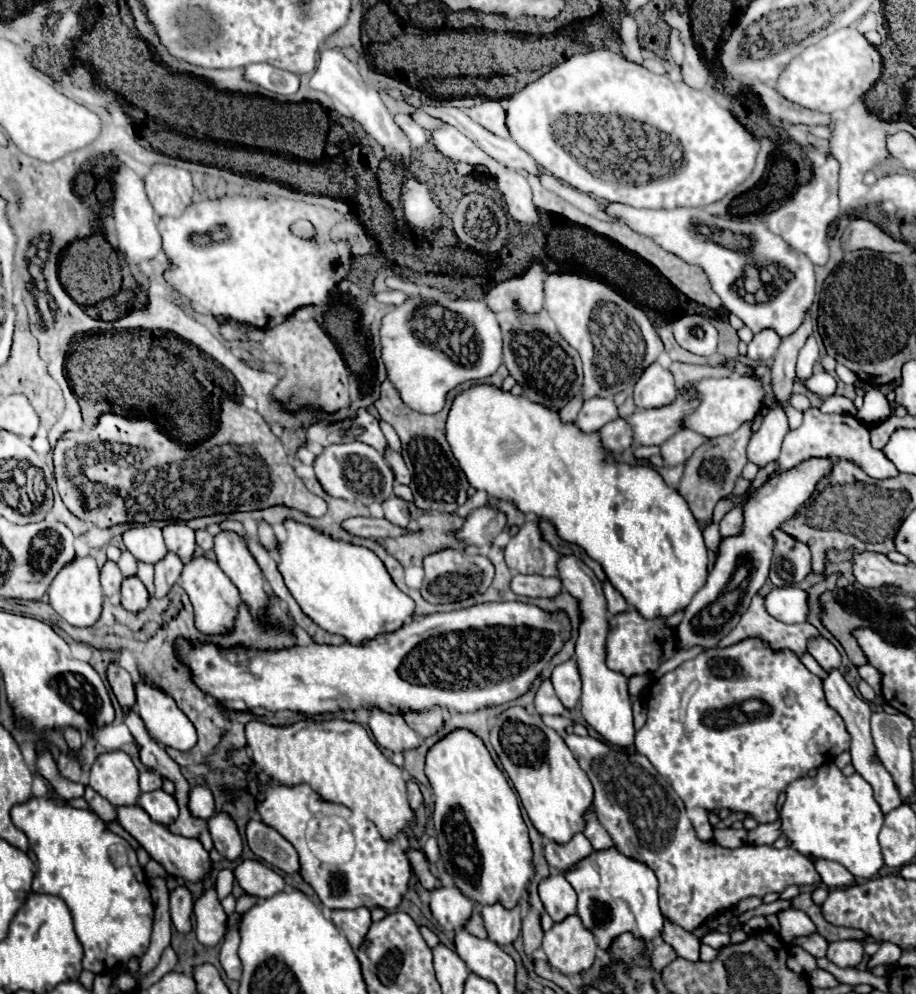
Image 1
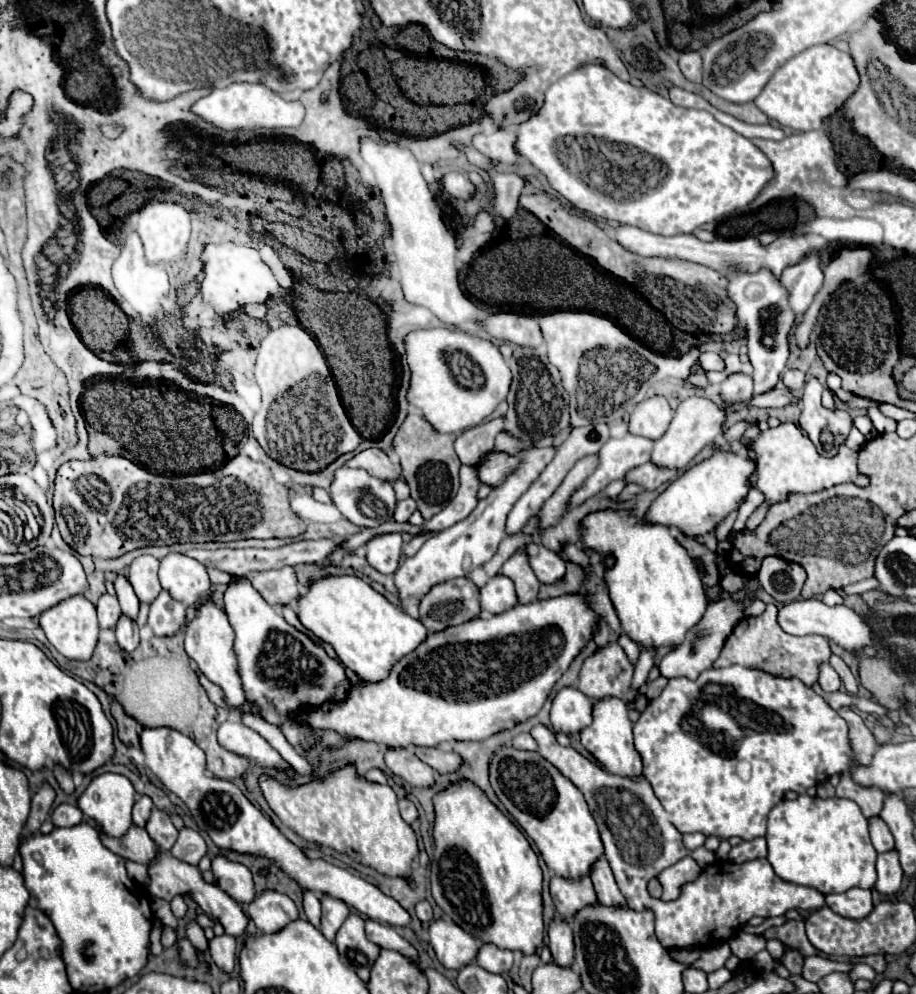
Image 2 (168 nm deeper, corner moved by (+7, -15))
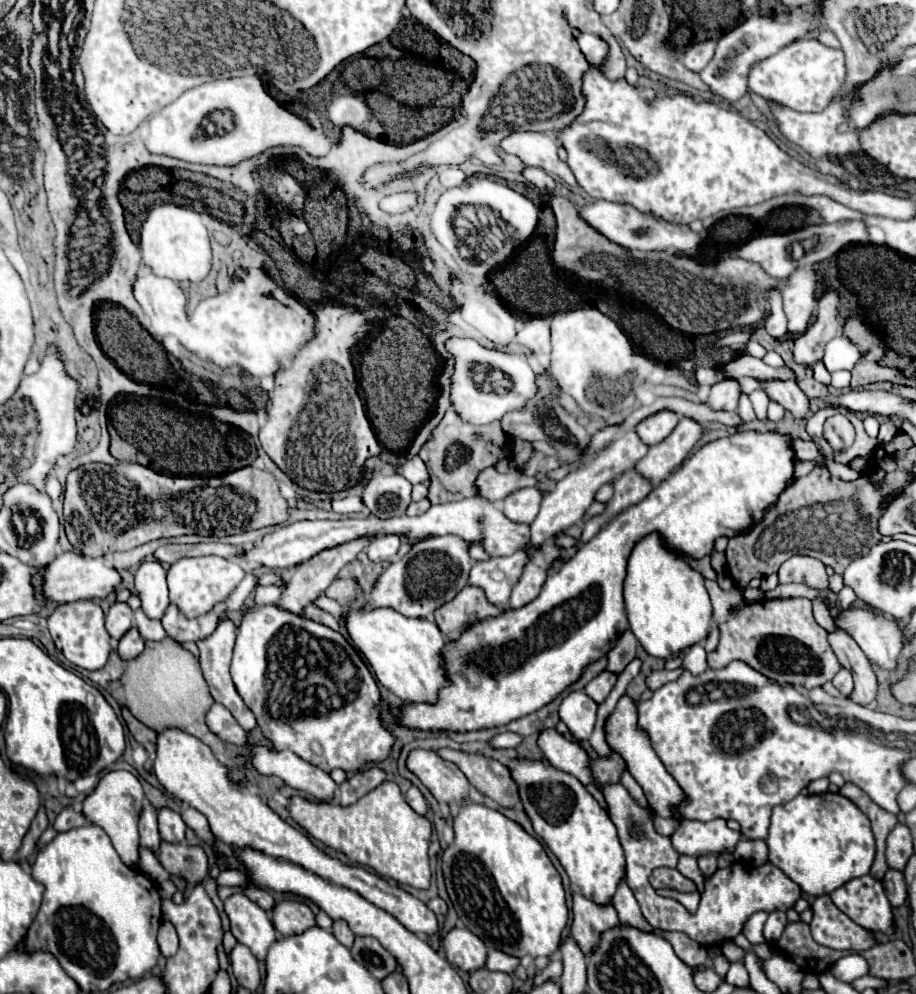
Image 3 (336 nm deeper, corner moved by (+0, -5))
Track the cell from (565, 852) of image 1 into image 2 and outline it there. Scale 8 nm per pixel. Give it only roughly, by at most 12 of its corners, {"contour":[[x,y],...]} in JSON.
{"contour":[[553,874],[551,898],[561,918],[595,902],[589,876]]}

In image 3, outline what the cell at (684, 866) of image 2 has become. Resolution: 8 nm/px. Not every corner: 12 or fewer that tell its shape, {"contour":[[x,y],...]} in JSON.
{"contour":[[660,890],[660,894],[676,898],[688,912],[694,912],[700,894],[680,894],[676,890]]}

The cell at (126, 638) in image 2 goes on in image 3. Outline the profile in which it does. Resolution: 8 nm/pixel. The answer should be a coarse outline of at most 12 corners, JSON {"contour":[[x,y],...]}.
{"contour":[[130,628],[118,642],[118,656],[132,660],[144,650],[144,640],[136,628]]}

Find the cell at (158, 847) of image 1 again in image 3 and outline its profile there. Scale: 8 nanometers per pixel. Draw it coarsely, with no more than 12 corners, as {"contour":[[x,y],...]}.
{"contour":[[244,892],[224,900],[236,940],[264,962],[278,940],[266,910]]}

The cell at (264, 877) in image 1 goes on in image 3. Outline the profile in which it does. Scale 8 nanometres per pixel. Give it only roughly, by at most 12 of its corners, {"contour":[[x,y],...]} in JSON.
{"contour":[[280,902],[270,912],[282,936],[316,926],[304,902]]}

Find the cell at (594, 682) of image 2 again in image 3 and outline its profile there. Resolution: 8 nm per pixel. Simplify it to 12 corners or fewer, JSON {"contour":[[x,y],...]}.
{"contour":[[604,670],[584,692],[598,704],[616,684],[616,674]]}

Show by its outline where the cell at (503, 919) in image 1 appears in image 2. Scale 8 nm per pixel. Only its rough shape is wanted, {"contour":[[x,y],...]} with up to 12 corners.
{"contour":[[483,944],[475,962],[495,974],[507,974],[513,952]]}

